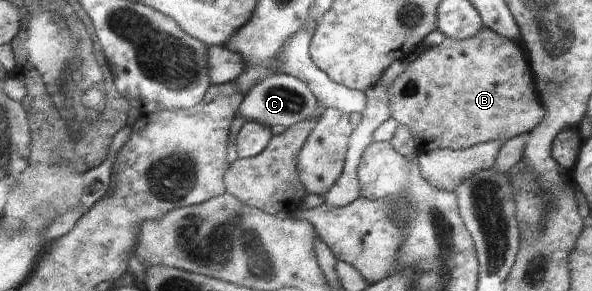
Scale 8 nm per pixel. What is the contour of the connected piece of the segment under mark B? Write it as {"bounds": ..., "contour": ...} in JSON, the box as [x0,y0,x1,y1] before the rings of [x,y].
{"bounds":[386,27,546,151],"contour":[[[487,27],[483,28],[477,36],[471,37],[470,39],[445,37],[441,44],[425,48],[425,50],[417,56],[413,56],[415,62],[406,65],[405,70],[388,84],[386,91],[388,94],[388,105],[391,117],[400,125],[405,125],[411,129],[417,146],[419,146],[419,151],[432,151],[442,148],[466,149],[487,141],[501,140],[504,142],[513,137],[524,137],[525,145],[529,142],[532,132],[540,126],[546,117],[546,112],[538,100],[535,100],[535,94],[533,94],[533,76],[531,76],[531,70],[529,70],[529,66],[527,66],[527,62],[525,62],[525,56],[523,56],[523,52],[521,52],[519,46],[509,46],[509,44],[513,43],[512,40],[505,38],[502,34]]]}

